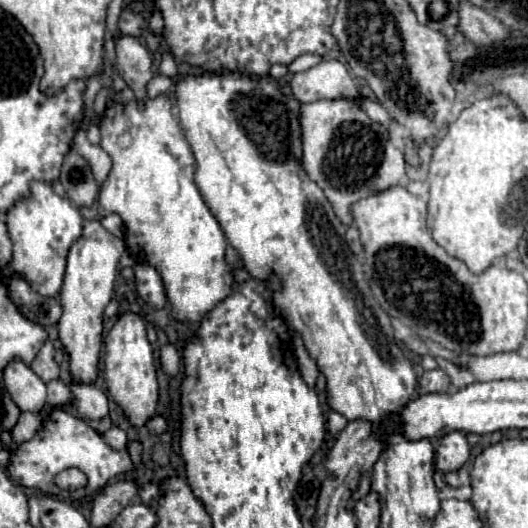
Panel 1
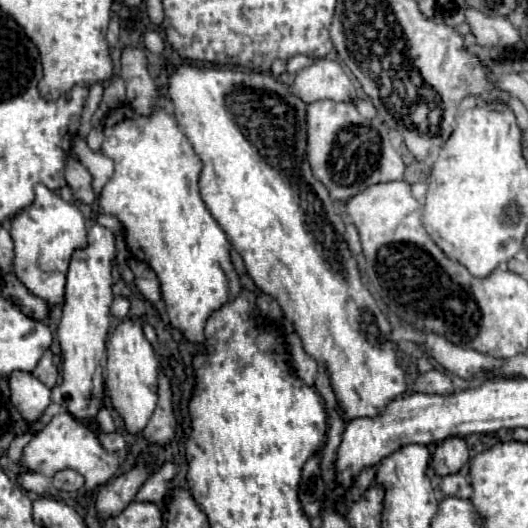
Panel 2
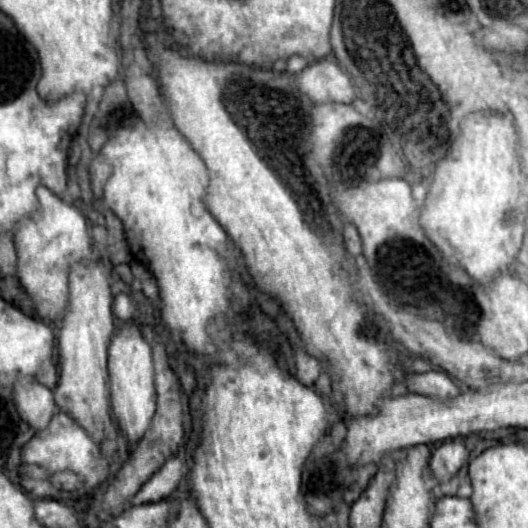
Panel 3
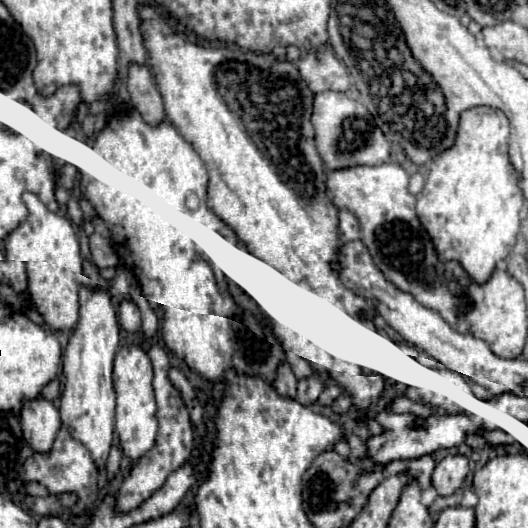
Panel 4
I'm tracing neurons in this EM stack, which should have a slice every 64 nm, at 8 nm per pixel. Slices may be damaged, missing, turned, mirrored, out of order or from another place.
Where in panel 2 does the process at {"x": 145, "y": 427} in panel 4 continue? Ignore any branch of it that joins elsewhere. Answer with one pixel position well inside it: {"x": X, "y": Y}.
{"x": 131, "y": 379}

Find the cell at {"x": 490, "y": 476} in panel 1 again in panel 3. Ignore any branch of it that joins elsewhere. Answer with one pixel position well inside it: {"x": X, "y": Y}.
{"x": 519, "y": 504}

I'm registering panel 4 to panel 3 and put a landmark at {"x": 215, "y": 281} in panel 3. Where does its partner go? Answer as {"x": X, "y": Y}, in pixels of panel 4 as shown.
{"x": 199, "y": 289}

